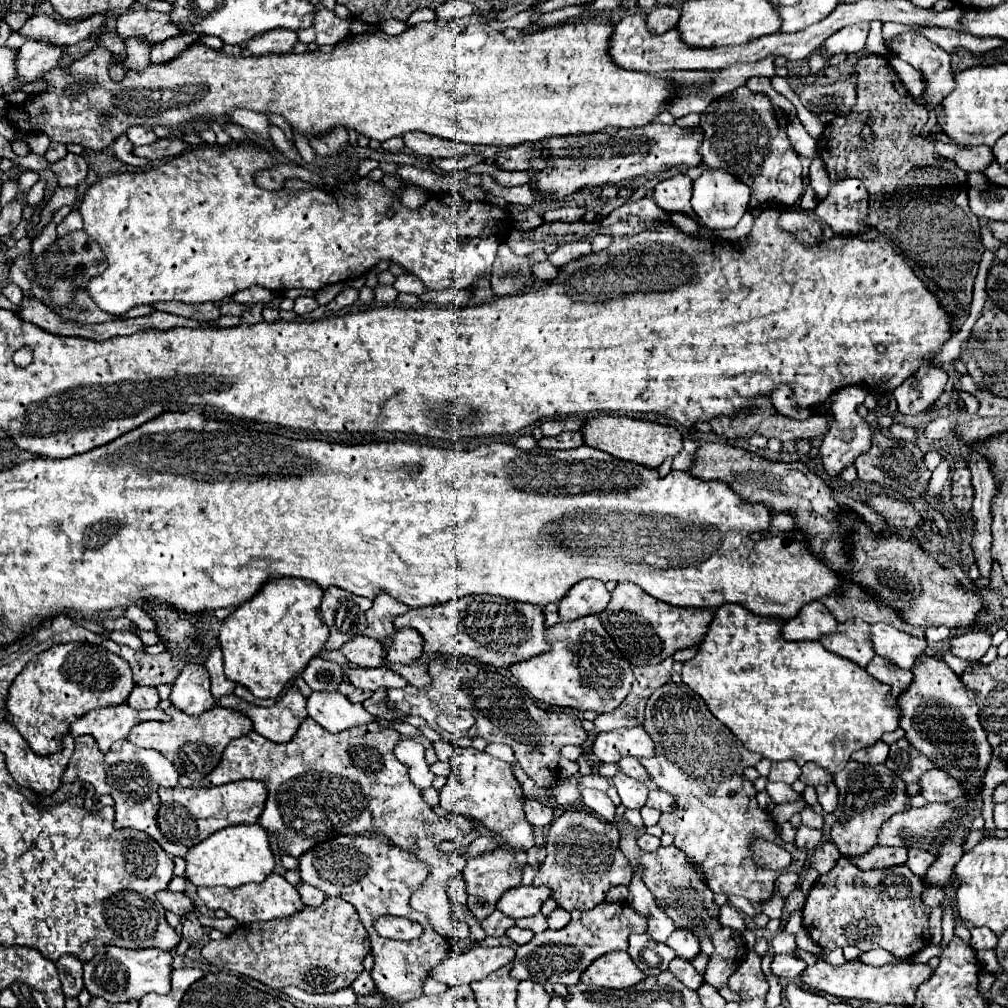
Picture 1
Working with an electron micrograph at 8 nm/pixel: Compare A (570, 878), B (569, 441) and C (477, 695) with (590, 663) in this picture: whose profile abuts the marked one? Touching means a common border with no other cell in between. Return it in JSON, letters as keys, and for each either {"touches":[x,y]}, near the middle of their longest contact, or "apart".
{"A":"apart","B":"apart","C":{"touches":[533,698]}}

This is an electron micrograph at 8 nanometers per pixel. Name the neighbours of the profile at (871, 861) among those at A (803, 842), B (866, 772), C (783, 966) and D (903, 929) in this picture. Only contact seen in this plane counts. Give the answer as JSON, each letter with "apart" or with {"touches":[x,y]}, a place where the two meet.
{"A":"apart","B":{"touches":[863,853]},"C":"apart","D":{"touches":[874,869]}}

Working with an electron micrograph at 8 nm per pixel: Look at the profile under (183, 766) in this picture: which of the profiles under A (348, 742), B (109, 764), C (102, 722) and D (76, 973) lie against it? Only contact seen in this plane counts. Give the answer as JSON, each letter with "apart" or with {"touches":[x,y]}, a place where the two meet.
{"A":{"touches":[222,754]},"B":{"touches":[156,751]},"C":{"touches":[133,727]},"D":"apart"}

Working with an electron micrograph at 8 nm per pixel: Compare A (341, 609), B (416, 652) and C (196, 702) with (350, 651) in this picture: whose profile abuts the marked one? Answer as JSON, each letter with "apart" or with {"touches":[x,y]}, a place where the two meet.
{"A":{"touches":[350,640]},"B":{"touches":[385,656]},"C":"apart"}

